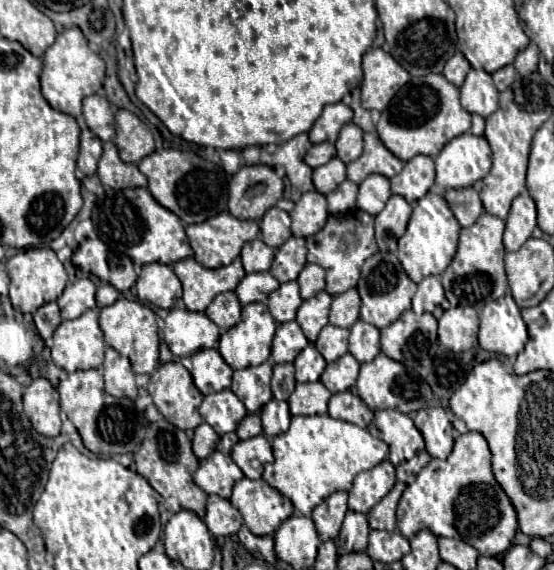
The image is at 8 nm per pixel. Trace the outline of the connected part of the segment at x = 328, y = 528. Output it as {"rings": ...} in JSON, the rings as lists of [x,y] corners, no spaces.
{"rings":[[[345,491],[331,493],[321,505],[313,509],[311,519],[317,527],[317,535],[321,541],[335,539],[339,535],[345,513],[347,513],[347,493]]]}

